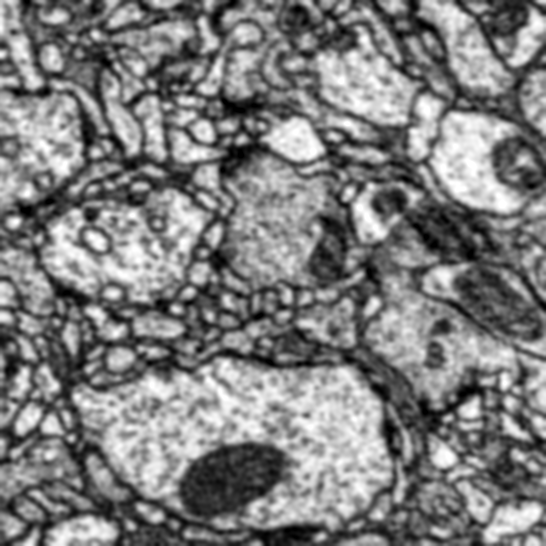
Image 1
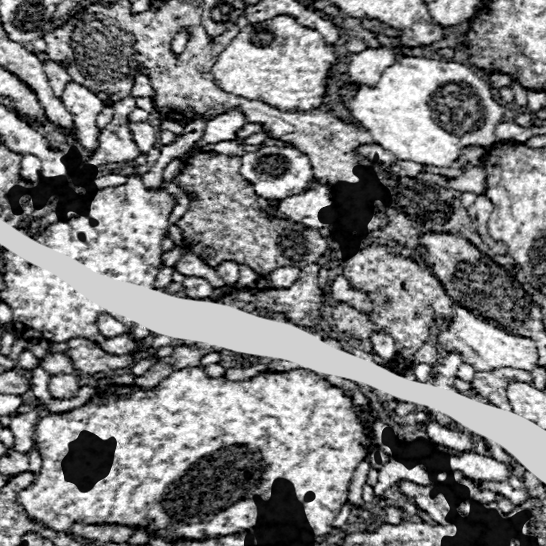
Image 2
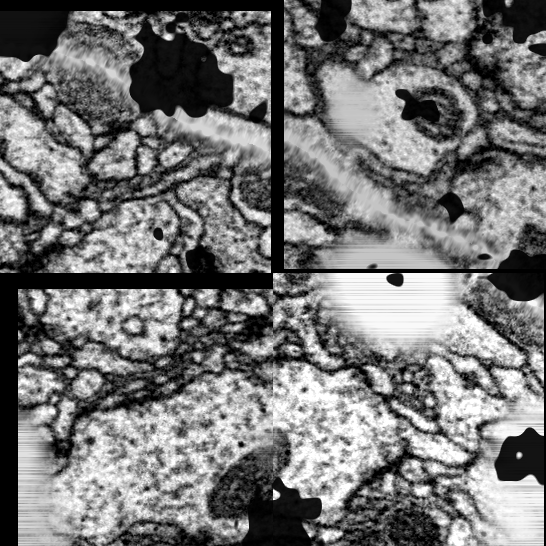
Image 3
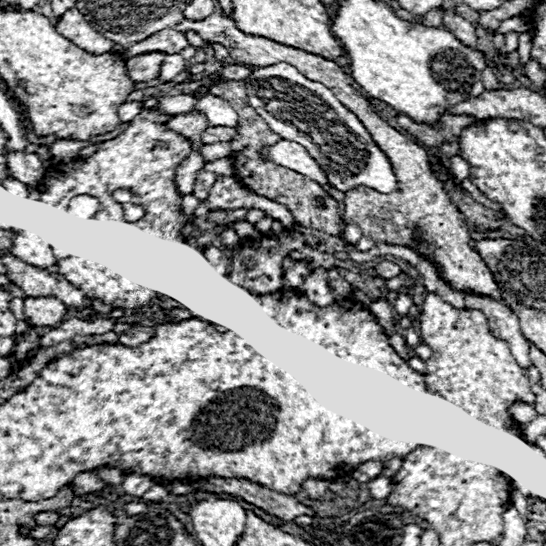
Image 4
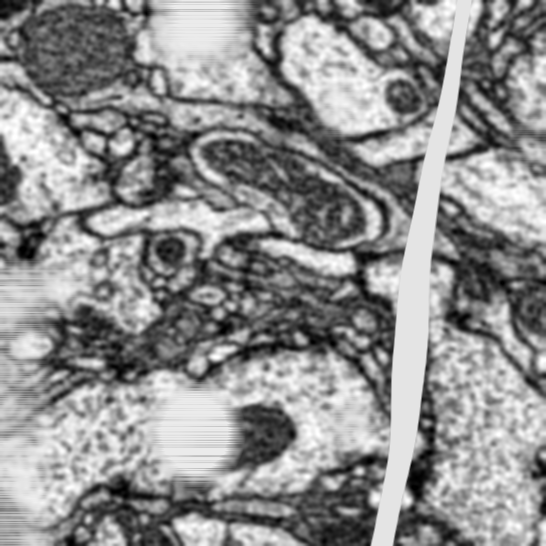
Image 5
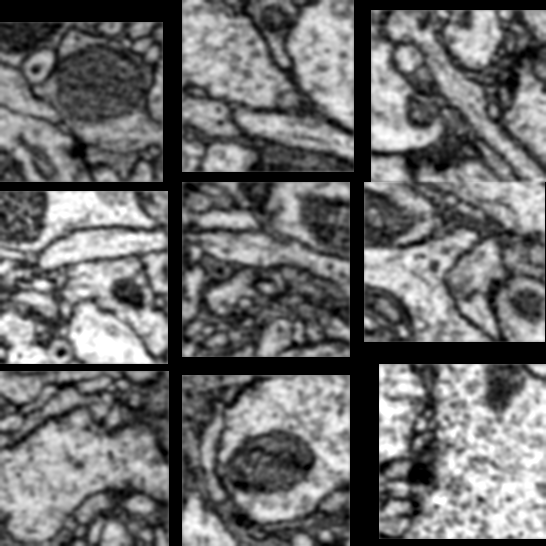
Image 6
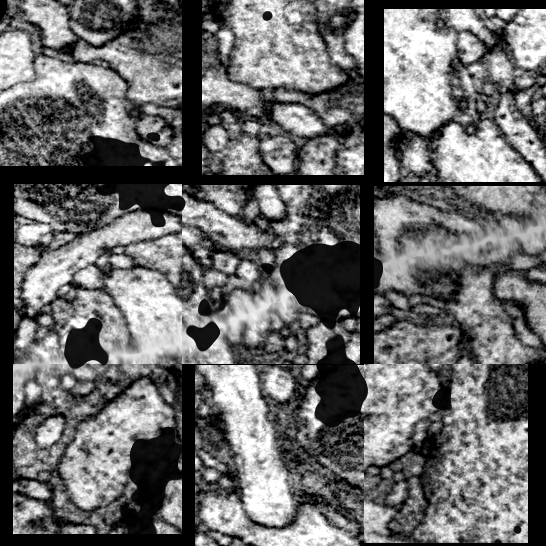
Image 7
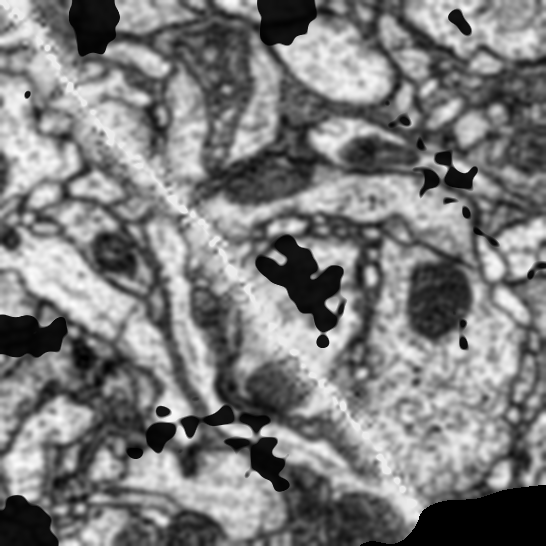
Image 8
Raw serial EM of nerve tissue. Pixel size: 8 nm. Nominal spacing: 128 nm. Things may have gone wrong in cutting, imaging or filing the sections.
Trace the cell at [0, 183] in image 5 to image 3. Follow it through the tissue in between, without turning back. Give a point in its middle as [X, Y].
[2, 121]

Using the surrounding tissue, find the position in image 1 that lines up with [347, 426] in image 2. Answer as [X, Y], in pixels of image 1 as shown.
[382, 427]

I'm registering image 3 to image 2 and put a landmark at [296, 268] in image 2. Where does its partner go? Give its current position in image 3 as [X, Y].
[295, 287]

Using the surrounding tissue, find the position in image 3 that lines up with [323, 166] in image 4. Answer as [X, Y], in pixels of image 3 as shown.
[316, 230]

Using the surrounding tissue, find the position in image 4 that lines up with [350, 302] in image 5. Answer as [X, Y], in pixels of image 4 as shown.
[376, 249]

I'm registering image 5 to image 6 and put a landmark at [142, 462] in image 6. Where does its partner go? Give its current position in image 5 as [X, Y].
[132, 441]

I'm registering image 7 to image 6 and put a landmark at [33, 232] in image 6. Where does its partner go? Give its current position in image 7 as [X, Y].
[98, 214]

